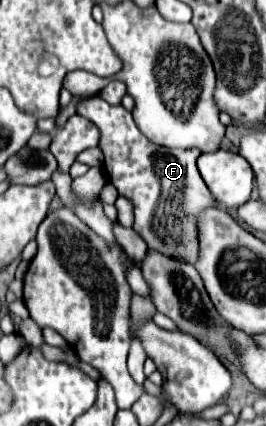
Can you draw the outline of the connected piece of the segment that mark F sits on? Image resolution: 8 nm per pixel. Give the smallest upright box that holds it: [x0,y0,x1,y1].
[76,96,218,264]

